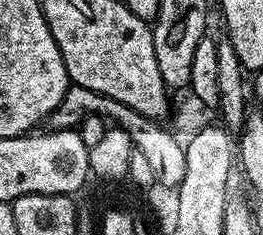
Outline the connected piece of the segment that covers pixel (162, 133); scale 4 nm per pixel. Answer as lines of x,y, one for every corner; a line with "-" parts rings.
68,85
65,96
61,104
49,117
46,125
54,130
73,130
81,125
84,119
89,116
101,116
108,123
120,126
122,130
131,138
131,143
135,146
137,152
141,152
153,168
153,176
156,182
161,184
179,187
185,177
186,152
184,143
174,138
165,125
158,121
150,119
149,116
143,116
133,108
126,107
125,104
118,103
117,100
106,98
104,95
88,90
88,88
77,85

